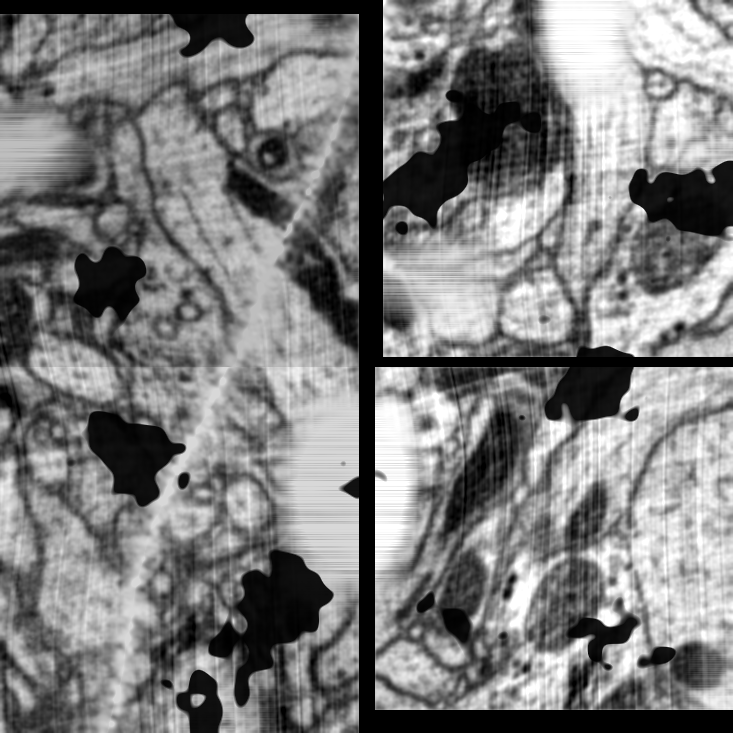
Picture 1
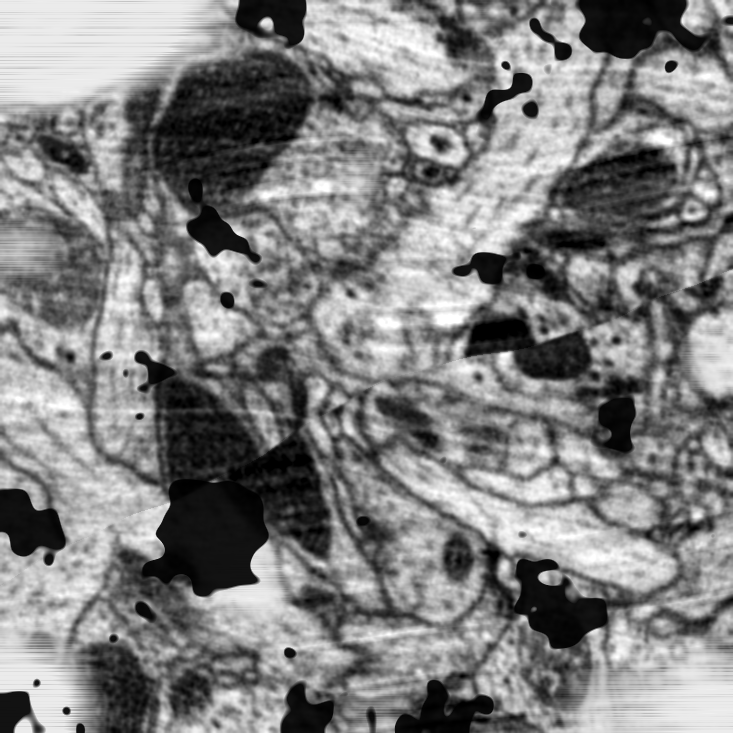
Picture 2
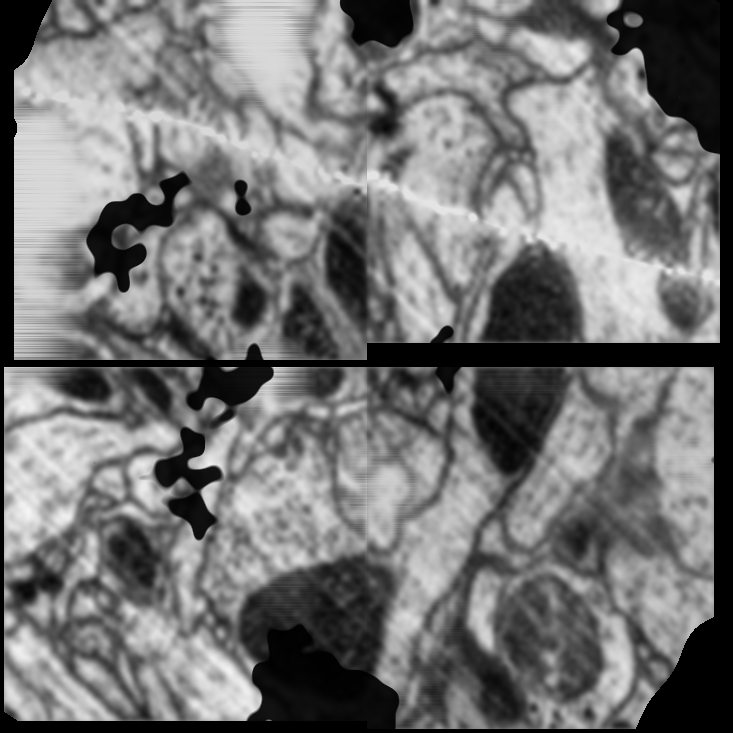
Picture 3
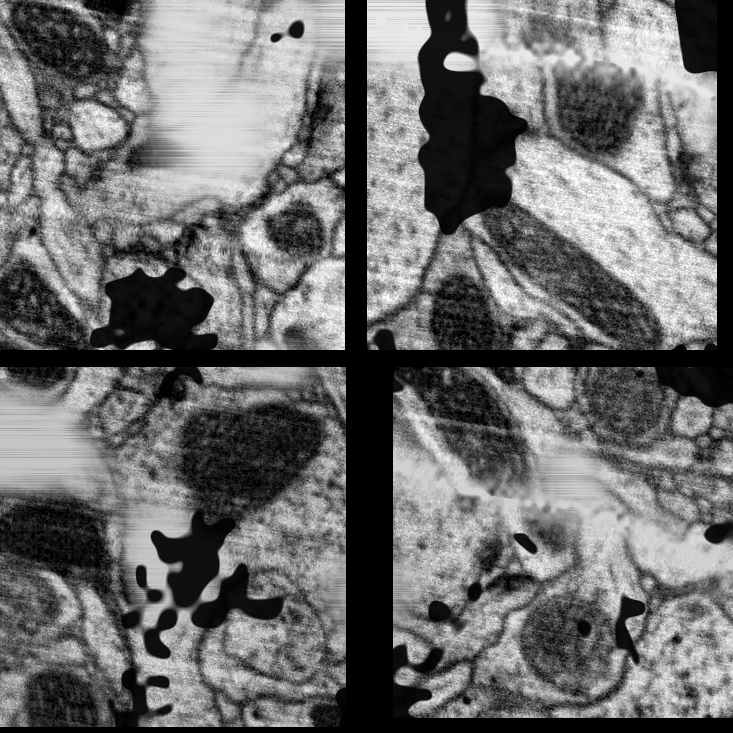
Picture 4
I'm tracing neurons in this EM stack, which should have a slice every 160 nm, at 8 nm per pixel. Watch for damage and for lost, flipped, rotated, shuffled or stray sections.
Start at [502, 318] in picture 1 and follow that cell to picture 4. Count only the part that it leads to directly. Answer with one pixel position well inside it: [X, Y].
[224, 673]

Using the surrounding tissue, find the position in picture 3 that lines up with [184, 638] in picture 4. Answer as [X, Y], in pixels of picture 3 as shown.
[431, 518]

